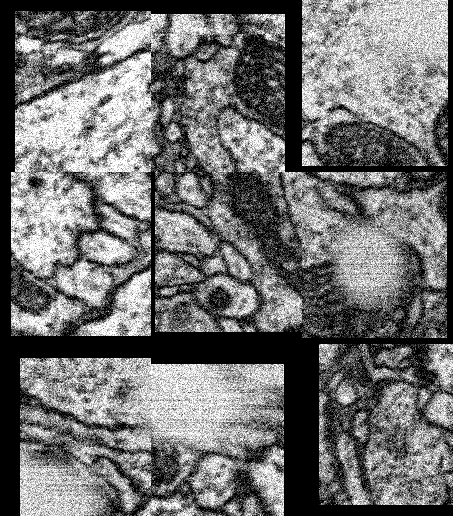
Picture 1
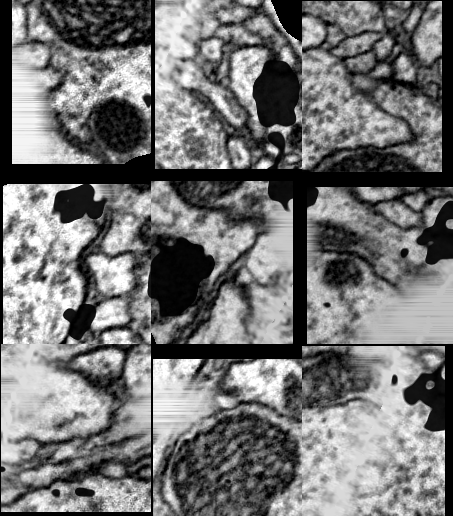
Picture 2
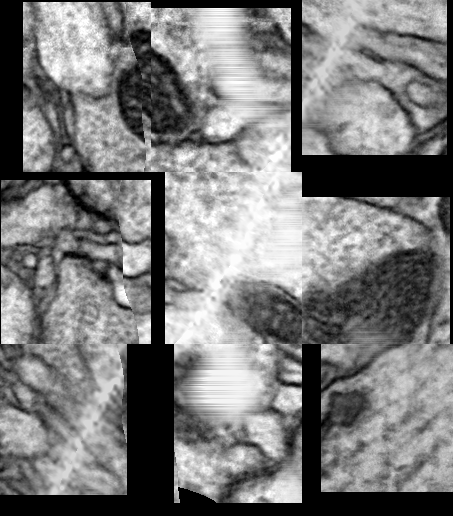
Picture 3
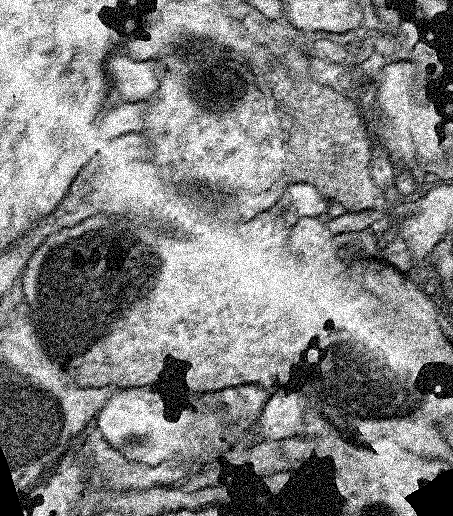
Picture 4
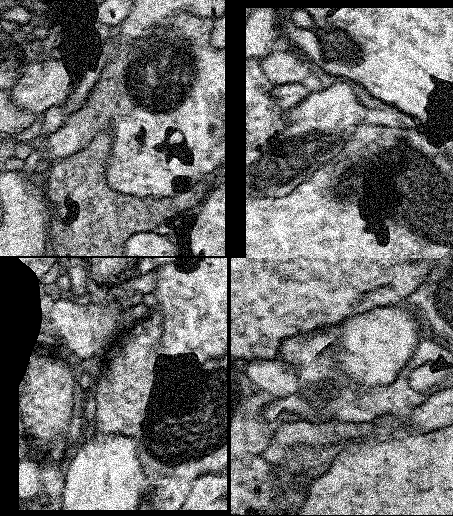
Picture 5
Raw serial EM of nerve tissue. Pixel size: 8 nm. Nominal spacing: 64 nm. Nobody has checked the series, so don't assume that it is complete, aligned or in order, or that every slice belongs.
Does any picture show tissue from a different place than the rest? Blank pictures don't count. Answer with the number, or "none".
none

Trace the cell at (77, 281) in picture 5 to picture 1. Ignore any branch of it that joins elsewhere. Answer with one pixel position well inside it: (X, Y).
(360, 431)

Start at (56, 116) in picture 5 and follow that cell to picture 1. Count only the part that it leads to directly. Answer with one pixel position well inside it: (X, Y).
(188, 188)

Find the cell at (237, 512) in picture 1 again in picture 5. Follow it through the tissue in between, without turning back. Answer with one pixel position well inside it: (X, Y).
(314, 385)

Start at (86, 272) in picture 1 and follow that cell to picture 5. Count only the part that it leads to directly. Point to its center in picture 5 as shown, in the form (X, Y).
(257, 37)

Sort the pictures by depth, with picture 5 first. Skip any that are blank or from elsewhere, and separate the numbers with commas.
5, 3, 4, 2, 1

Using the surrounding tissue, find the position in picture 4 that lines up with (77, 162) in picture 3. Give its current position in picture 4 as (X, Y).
(416, 282)

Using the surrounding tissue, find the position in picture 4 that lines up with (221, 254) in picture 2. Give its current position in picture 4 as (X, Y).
(76, 410)

